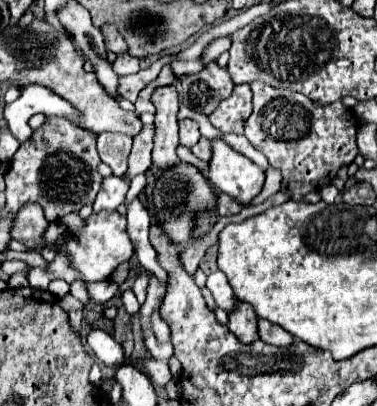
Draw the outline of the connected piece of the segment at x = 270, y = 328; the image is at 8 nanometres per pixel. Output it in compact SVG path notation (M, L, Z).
M259 320L259 336L263 342L279 346L279 348L287 348L293 344L293 336L269 320Z

